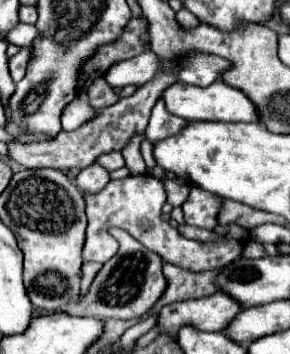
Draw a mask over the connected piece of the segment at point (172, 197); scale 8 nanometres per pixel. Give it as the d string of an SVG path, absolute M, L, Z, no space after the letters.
M164 180L164 186L166 186L167 202L172 206L182 206L187 200L190 194L190 184L186 180Z

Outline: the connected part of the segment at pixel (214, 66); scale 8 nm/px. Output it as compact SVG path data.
M190 54L180 62L178 80L194 86L210 86L230 64L218 56Z

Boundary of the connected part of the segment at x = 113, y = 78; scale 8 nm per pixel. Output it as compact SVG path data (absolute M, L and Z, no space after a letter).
M146 50L144 54L138 54L134 58L120 60L116 64L112 64L104 72L104 80L112 88L124 88L128 84L142 86L156 74L156 70L158 70L158 58L154 52Z

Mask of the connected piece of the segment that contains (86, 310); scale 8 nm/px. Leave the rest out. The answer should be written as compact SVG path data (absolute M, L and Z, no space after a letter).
M112 230L112 236L118 240L120 250L116 252L116 256L104 262L104 266L92 280L90 290L82 294L78 300L68 304L68 308L64 310L68 316L94 316L100 320L142 318L162 296L164 292L162 260L152 252L144 252L142 244L132 240L132 236L128 236L128 232L124 230Z

